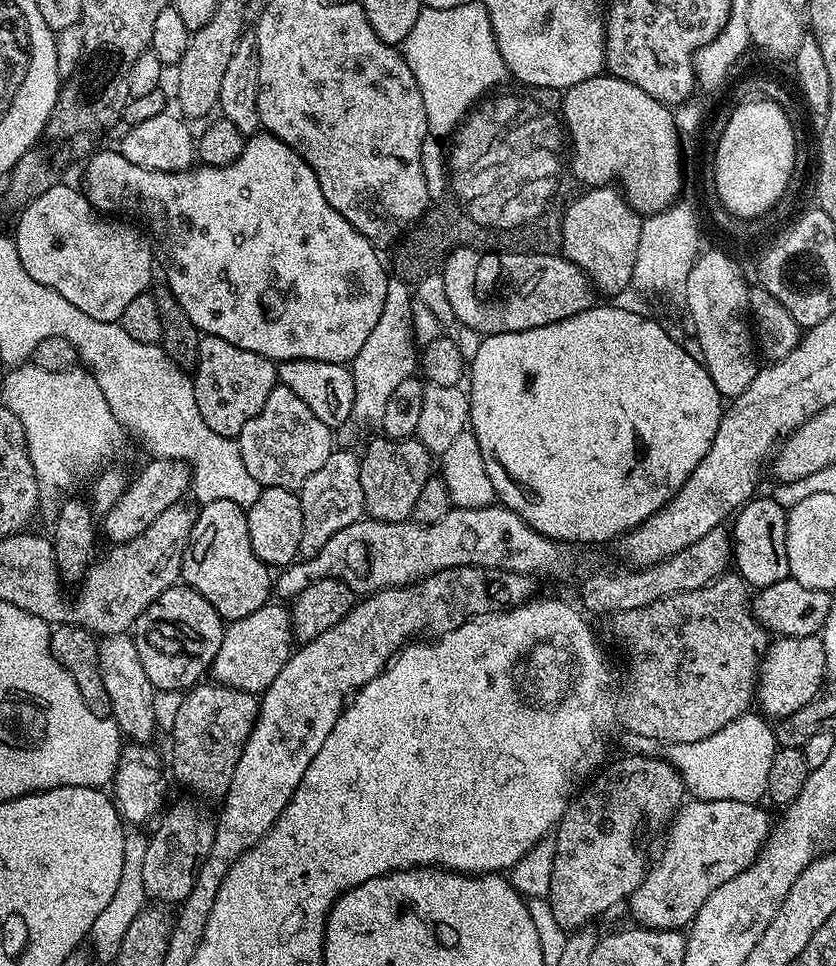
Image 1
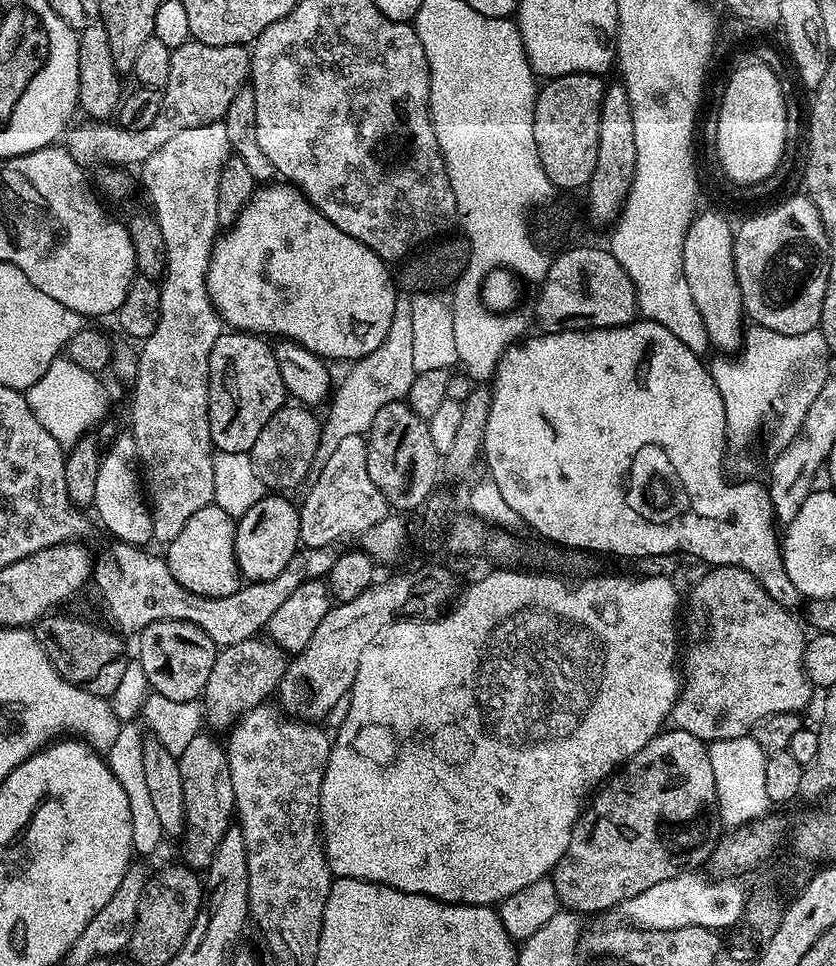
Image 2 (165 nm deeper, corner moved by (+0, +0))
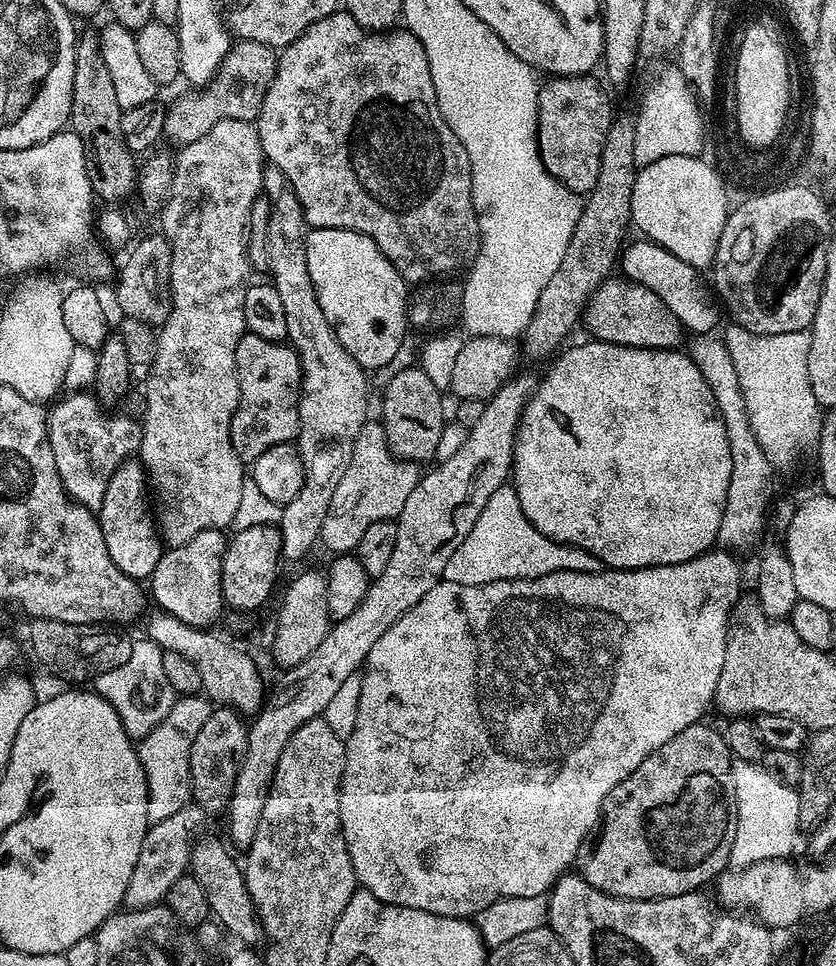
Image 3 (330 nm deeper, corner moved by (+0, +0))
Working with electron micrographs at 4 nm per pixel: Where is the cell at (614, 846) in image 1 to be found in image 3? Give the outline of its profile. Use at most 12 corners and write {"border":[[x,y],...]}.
{"border":[[691,724],[610,790],[594,890],[703,889],[734,846],[734,757]]}

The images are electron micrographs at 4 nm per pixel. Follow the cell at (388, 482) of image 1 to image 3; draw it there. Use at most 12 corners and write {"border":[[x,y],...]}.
{"border":[[419,366],[384,385],[382,423],[399,460],[432,460],[442,390]]}

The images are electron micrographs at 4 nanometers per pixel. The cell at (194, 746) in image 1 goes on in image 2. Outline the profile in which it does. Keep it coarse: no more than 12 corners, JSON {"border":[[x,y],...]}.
{"border":[[267,638],[220,648],[202,697],[231,729],[279,689],[286,653]]}

